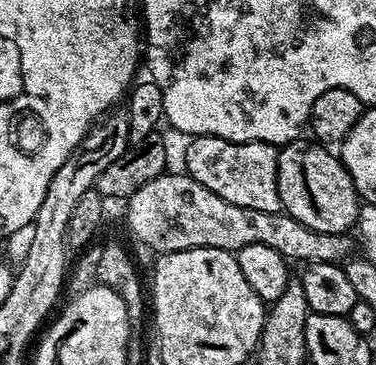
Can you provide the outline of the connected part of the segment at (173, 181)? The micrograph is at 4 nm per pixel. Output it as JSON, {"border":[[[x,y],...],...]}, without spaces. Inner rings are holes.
{"border":[[[178,171],[179,173],[171,172],[157,176],[141,189],[135,190],[133,196],[130,196],[124,205],[126,206],[125,224],[129,227],[130,234],[139,243],[146,244],[153,254],[195,250],[196,248],[214,248],[235,254],[243,246],[262,244],[271,246],[271,250],[279,250],[279,254],[283,254],[290,262],[301,260],[302,265],[315,262],[341,264],[354,255],[355,240],[352,235],[344,232],[311,230],[307,226],[303,226],[303,222],[285,215],[284,211],[264,212],[263,210],[247,210],[247,206],[235,206],[235,202],[227,202],[227,198],[219,198],[219,194],[211,194],[211,190],[207,190],[207,186],[195,182],[195,178],[191,178],[188,174],[182,174],[180,171]]]}

